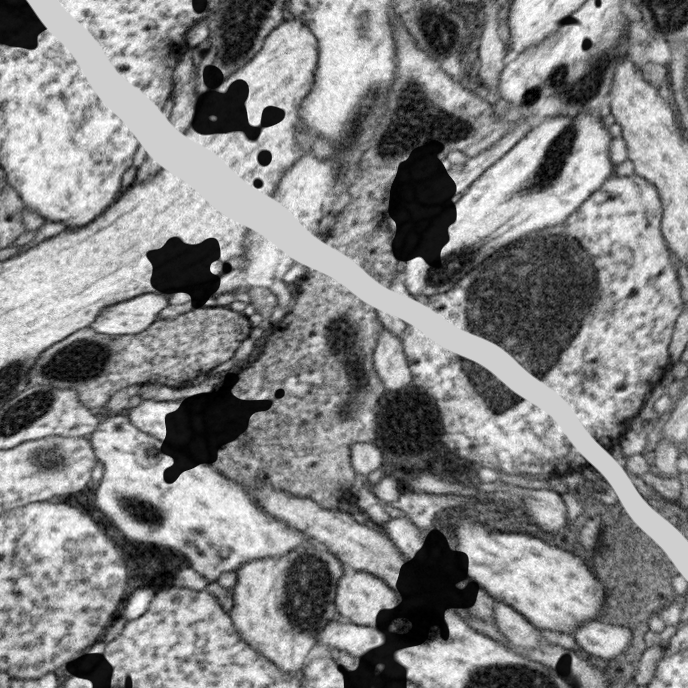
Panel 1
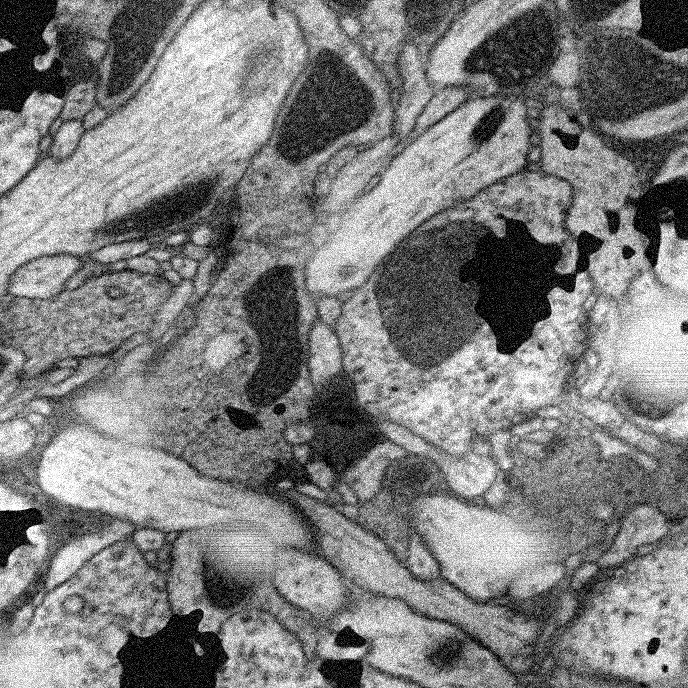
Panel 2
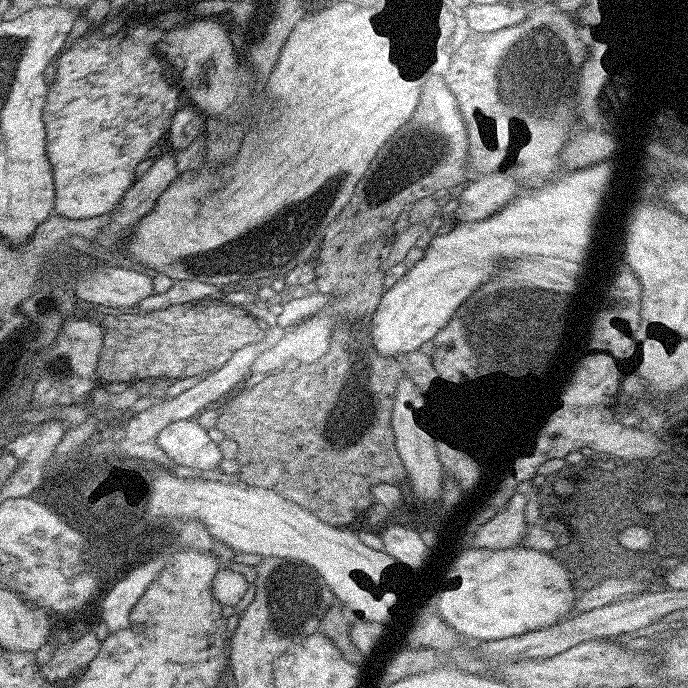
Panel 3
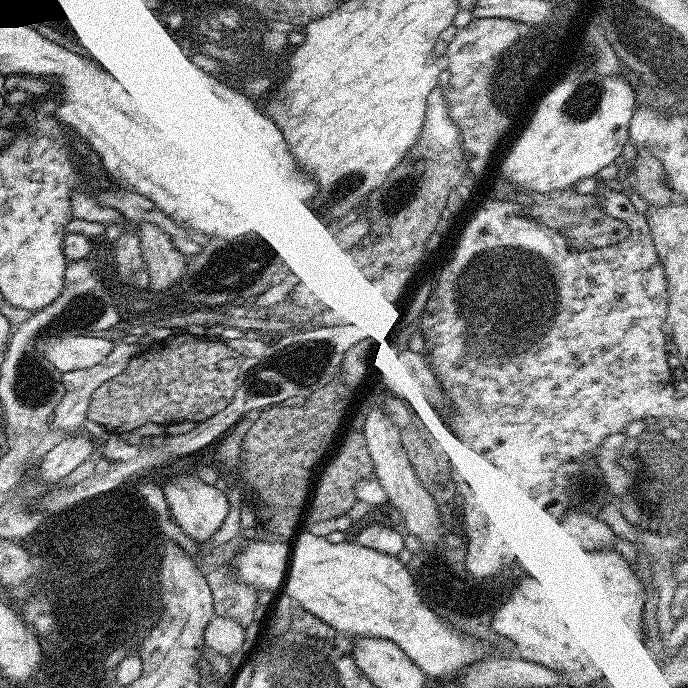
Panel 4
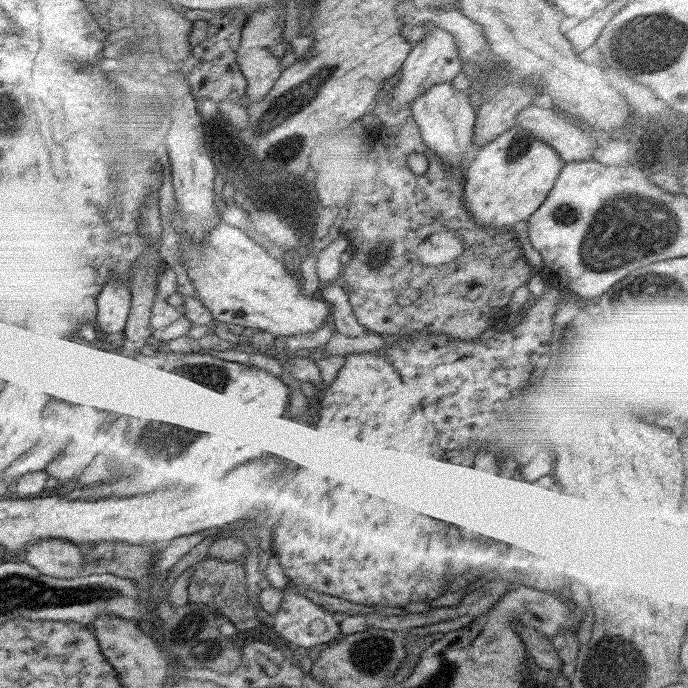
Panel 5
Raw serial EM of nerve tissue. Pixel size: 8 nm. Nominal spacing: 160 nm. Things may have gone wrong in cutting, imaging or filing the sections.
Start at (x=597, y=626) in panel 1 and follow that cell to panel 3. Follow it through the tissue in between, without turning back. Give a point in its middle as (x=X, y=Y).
(x=598, y=597)

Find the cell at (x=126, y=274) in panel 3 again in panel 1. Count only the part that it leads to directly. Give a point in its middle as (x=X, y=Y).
(x=131, y=316)

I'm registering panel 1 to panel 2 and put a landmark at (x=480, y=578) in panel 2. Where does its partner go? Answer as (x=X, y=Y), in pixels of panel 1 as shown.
(x=568, y=628)

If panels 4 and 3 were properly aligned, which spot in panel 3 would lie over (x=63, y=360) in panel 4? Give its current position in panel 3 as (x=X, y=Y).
(x=85, y=285)

